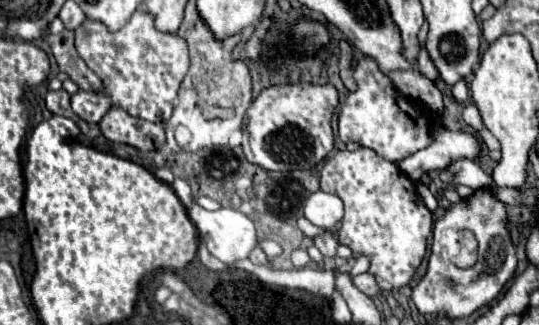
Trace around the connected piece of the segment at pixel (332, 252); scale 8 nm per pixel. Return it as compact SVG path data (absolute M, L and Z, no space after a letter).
M326 232L326 234L318 234L318 236L314 238L314 244L316 244L316 248L318 248L324 256L336 256L338 240L336 240L330 232Z

